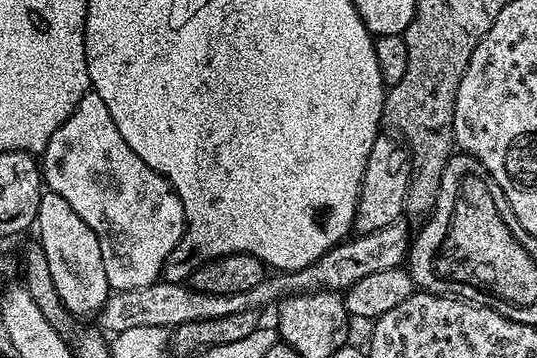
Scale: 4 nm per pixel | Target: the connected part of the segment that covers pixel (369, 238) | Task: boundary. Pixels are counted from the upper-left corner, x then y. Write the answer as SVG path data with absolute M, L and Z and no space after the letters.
M398 220L379 228L375 232L357 234L337 246L332 246L321 259L312 262L302 270L273 272L255 288L247 292L212 294L193 289L192 285L158 280L147 288L133 288L110 293L99 311L99 325L102 331L116 336L127 332L127 328L172 328L191 324L195 320L219 320L219 316L232 316L244 310L264 311L264 306L276 307L286 299L317 291L344 292L350 290L363 276L375 272L387 272L387 268L401 266L406 261L411 245L411 230Z

